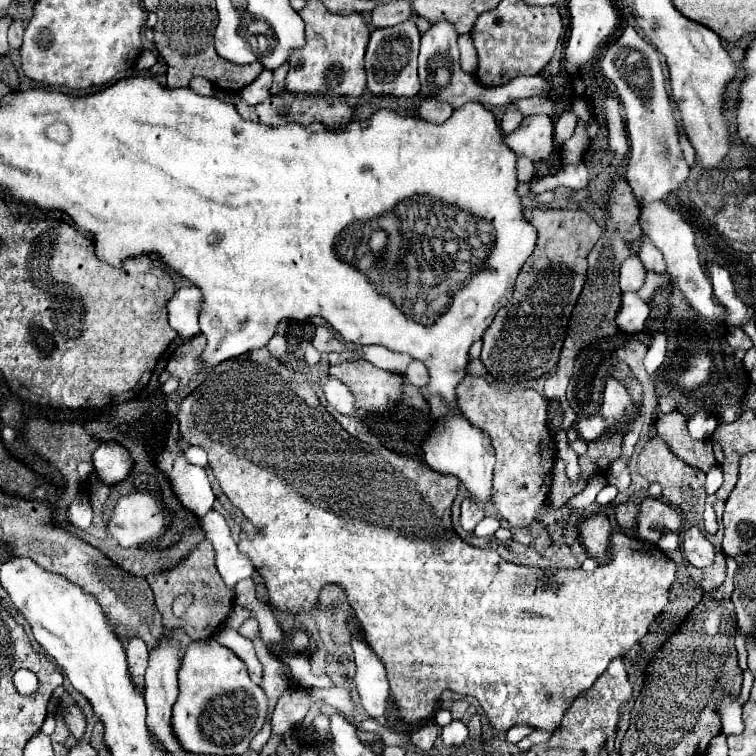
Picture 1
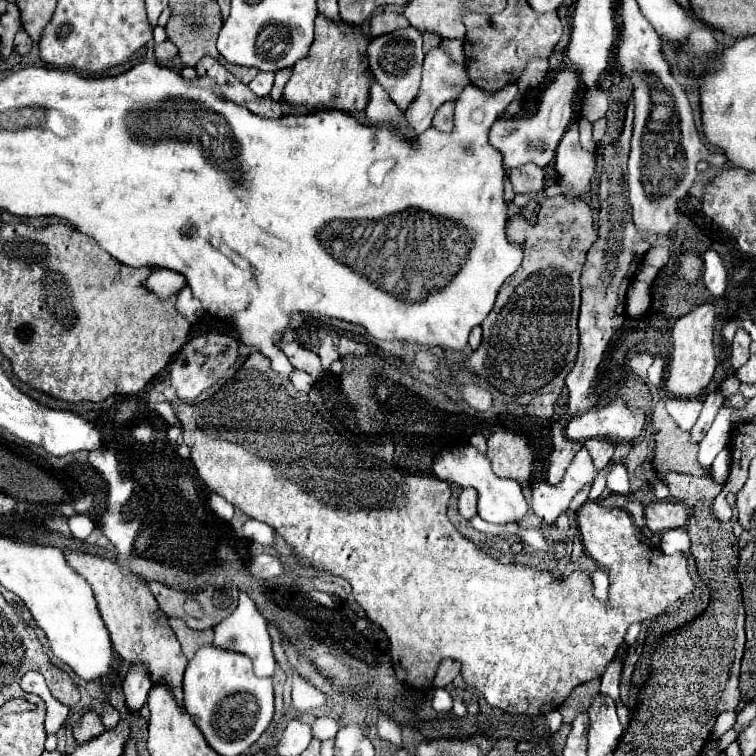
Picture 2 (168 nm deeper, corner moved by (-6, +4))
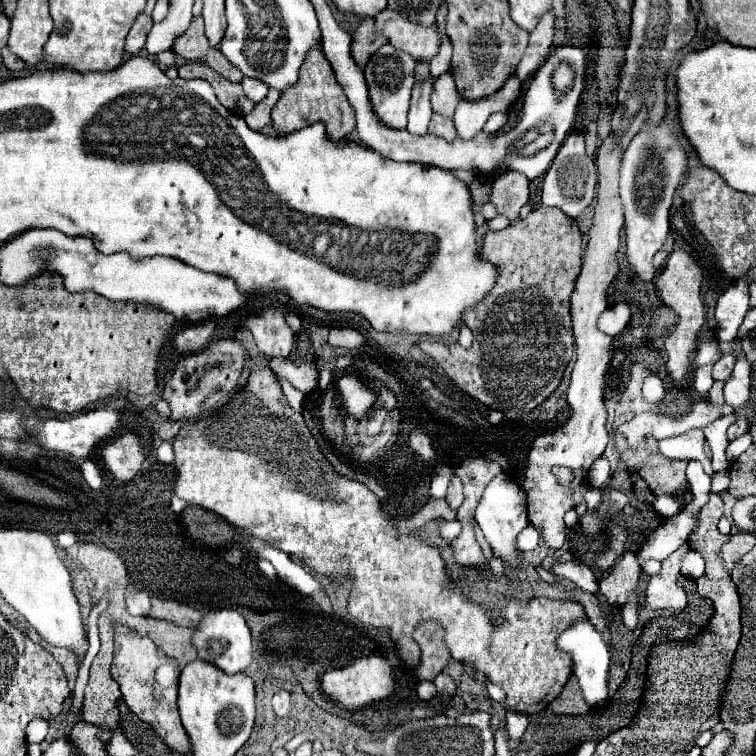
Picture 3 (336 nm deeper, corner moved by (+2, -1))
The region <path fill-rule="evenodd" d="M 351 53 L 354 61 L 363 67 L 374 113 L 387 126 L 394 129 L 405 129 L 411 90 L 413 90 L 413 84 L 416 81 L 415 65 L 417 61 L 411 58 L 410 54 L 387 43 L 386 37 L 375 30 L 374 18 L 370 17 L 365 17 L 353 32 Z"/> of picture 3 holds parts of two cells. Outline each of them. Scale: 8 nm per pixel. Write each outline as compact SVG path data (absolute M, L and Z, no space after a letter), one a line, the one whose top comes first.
M365 17L352 34L351 53L354 61L363 67L369 62L370 56L387 44L386 37L375 30L374 18Z
M387 43L383 44L375 54L372 54L369 62L363 66L374 113L380 118L381 122L394 129L406 128L411 90L413 90L413 84L416 81L416 64L417 61L411 58L410 54Z

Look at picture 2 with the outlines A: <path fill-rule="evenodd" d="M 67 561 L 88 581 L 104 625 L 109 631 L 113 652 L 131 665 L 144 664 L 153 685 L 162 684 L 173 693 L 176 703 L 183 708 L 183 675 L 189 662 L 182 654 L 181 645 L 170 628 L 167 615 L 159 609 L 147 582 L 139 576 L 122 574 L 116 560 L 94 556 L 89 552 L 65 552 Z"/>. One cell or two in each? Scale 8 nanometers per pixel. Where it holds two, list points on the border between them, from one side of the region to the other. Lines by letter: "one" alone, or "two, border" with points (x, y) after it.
A: one

